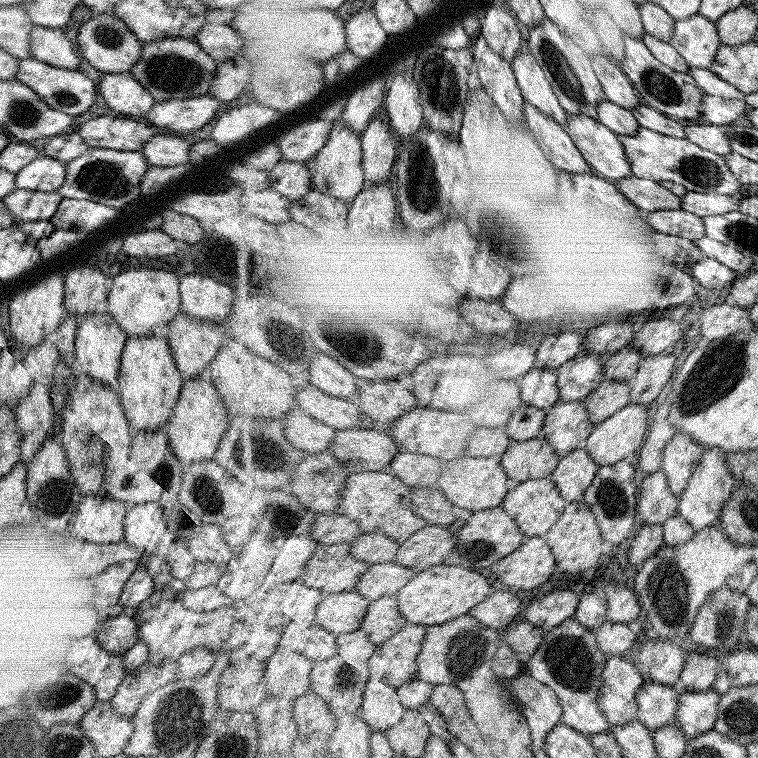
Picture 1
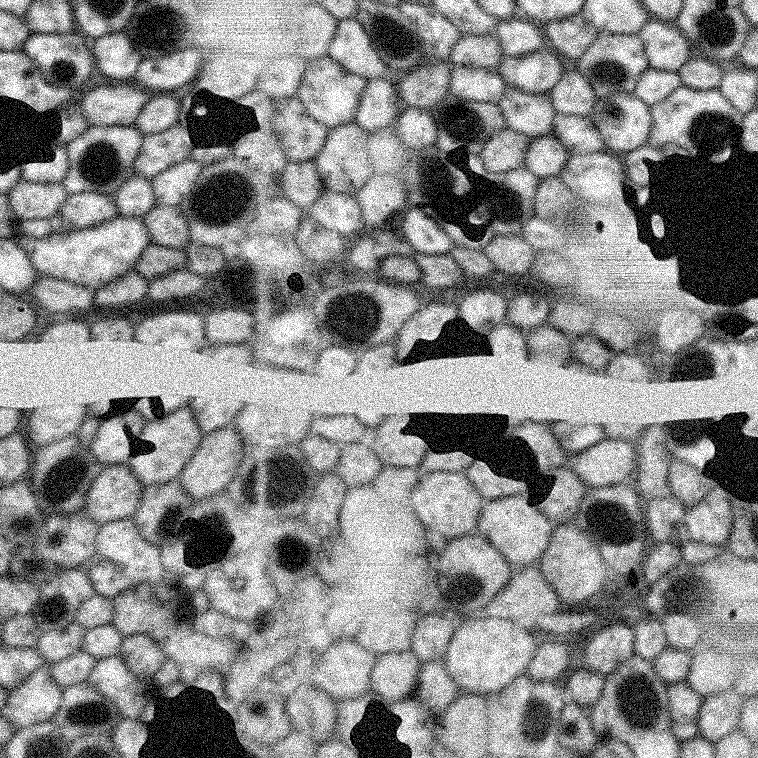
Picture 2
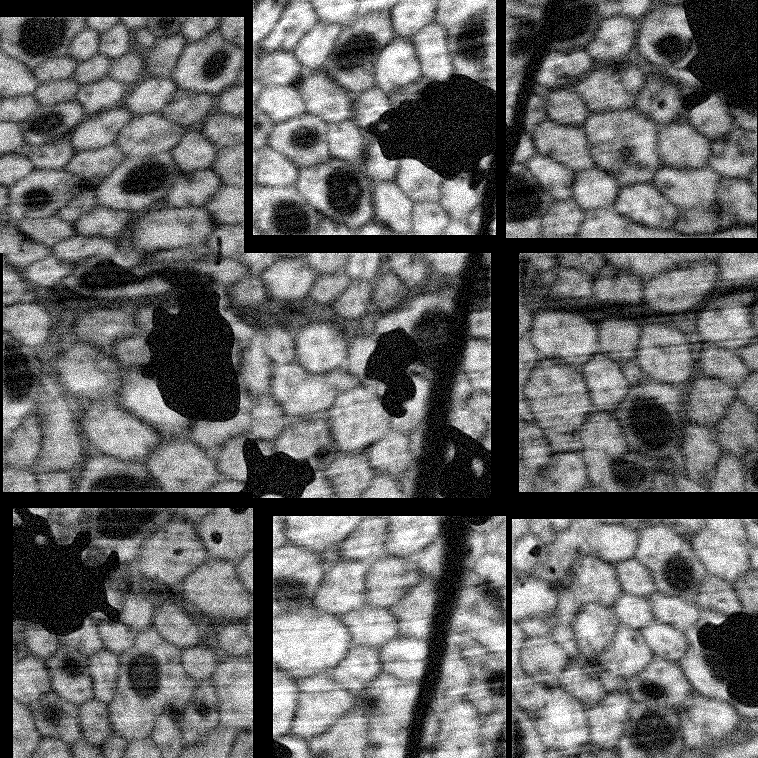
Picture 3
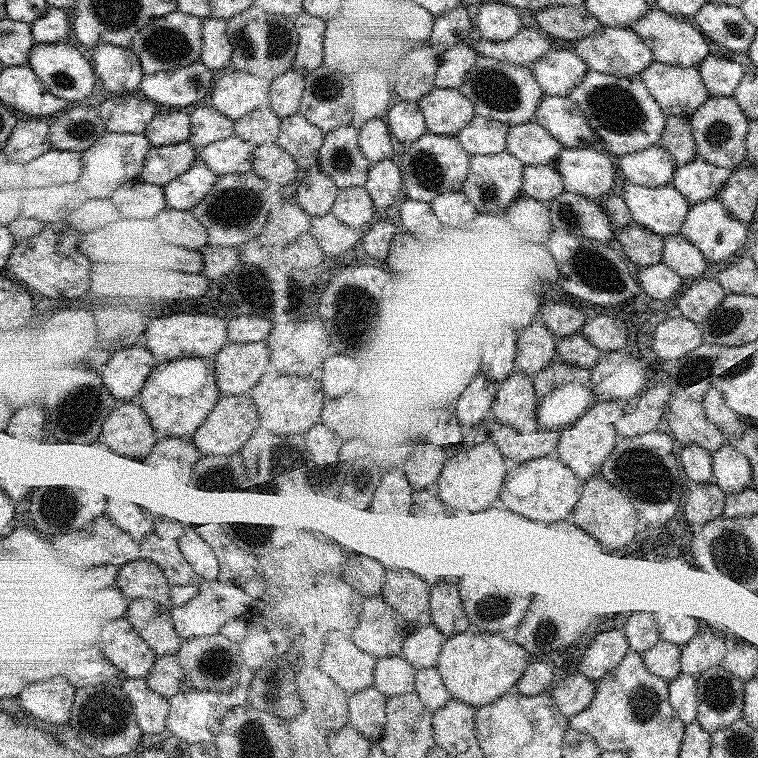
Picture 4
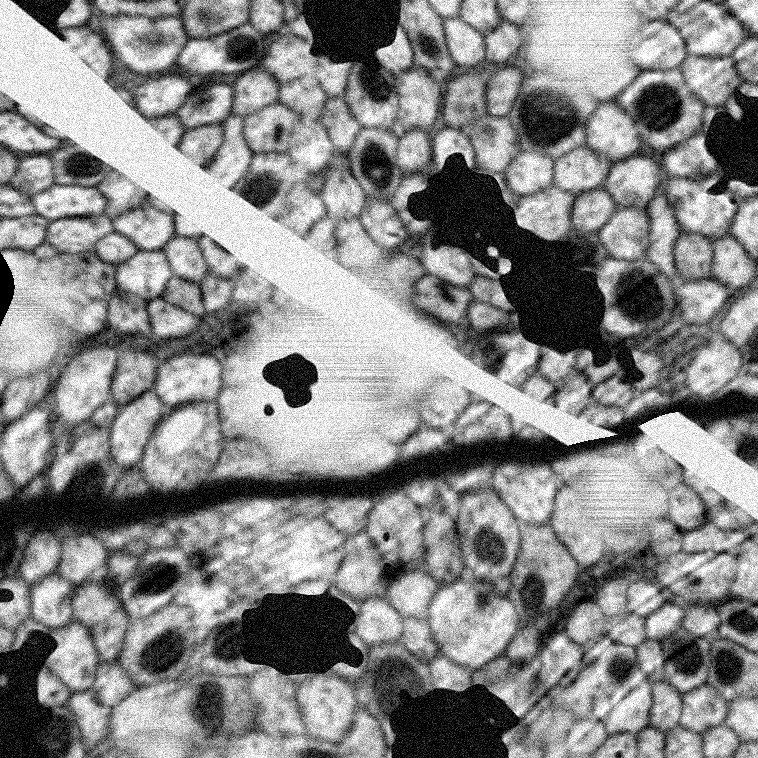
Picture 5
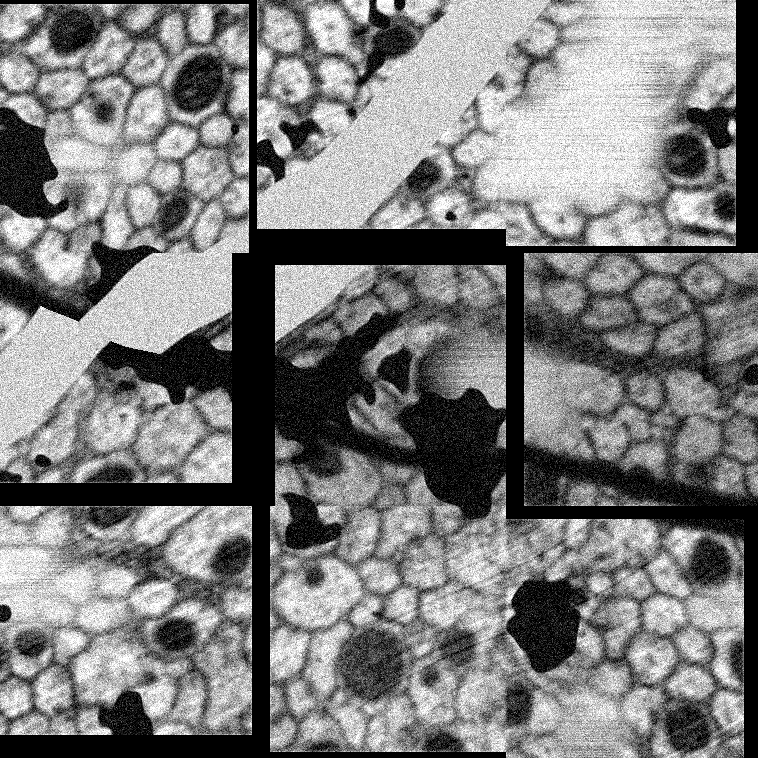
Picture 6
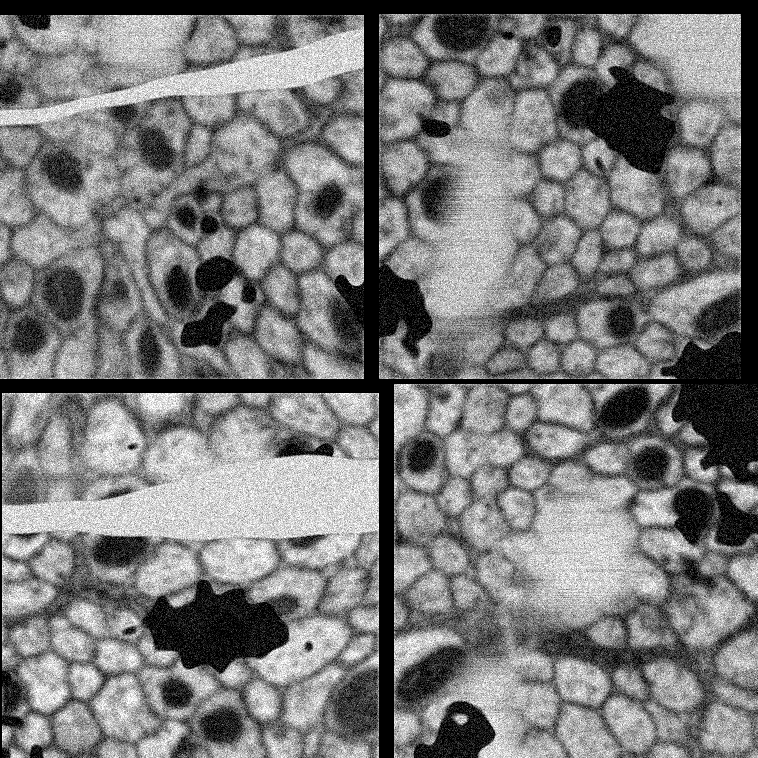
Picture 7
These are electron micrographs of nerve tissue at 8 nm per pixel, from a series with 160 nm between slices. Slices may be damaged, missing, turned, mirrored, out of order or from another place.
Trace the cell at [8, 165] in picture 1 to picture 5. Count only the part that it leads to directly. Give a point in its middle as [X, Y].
[34, 175]

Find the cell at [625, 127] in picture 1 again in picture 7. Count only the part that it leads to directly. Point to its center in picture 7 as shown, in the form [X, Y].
[450, 81]

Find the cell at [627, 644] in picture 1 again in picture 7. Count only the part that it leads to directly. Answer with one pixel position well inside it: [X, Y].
[111, 656]

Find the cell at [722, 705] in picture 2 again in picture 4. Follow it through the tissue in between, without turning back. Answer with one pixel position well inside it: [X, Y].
[722, 693]

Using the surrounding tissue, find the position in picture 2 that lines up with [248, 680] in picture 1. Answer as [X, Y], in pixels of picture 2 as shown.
[266, 721]

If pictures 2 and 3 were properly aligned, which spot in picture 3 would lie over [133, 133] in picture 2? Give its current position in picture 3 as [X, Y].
[593, 125]

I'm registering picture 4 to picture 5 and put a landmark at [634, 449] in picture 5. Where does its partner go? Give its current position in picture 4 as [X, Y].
[672, 419]

